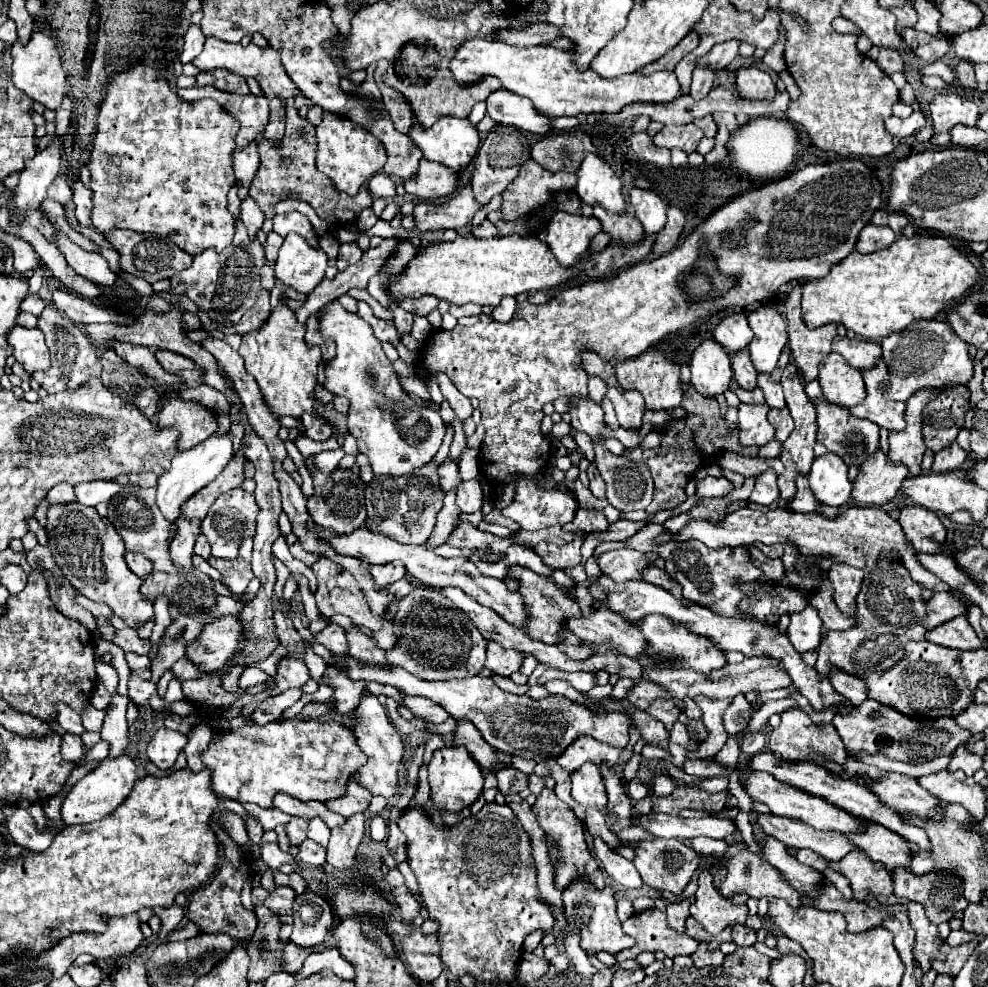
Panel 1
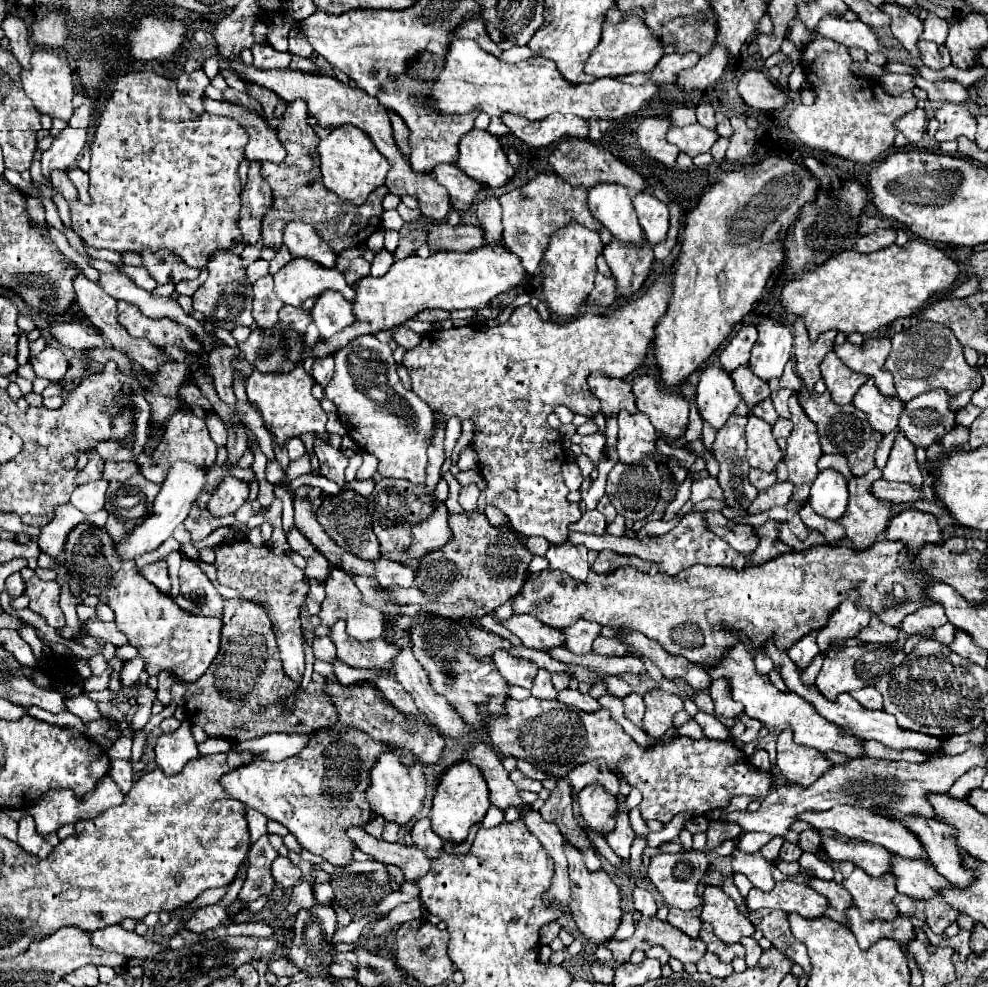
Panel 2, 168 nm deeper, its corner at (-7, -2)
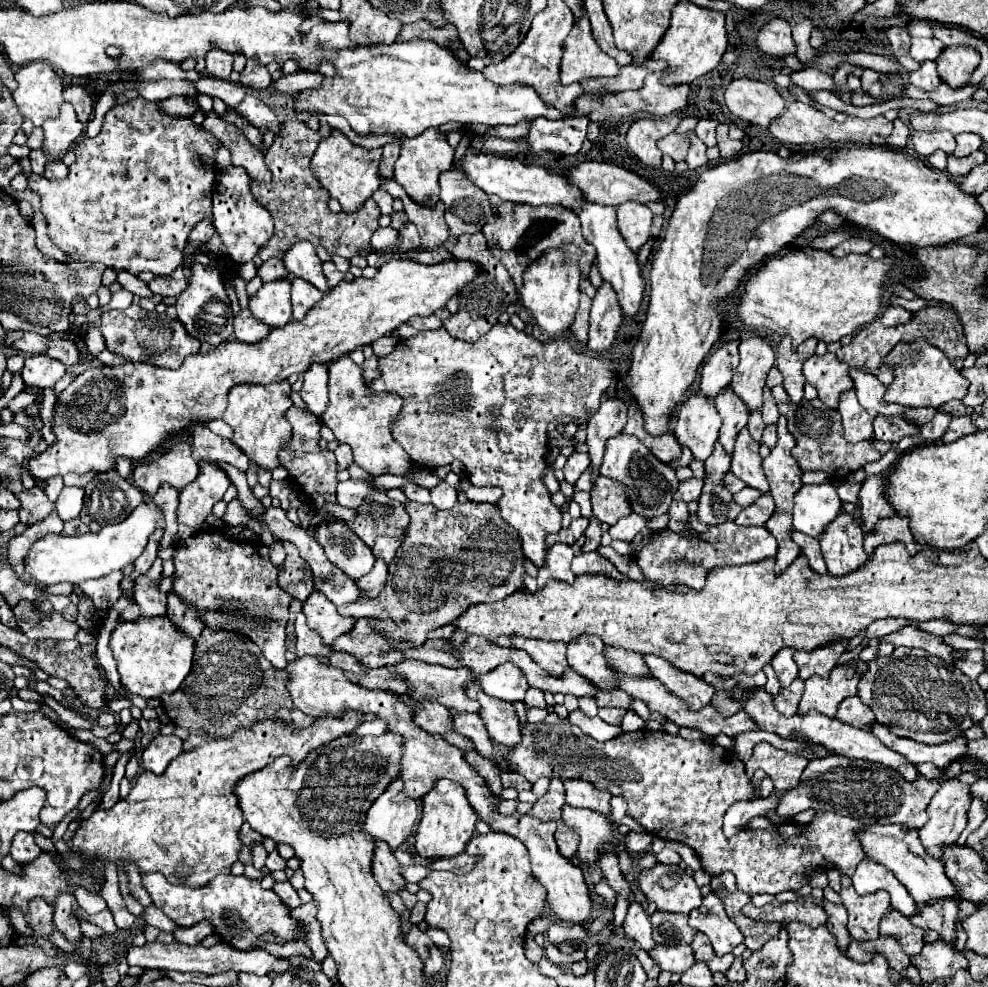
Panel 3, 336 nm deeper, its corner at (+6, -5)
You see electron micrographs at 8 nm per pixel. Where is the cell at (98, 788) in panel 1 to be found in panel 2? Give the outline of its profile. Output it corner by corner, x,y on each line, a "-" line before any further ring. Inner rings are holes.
106,774
104,778
100,778
98,786
96,786
90,794
82,796
82,800
80,800
72,790
52,790
52,792
46,794
44,798
40,798
34,806
30,806
28,812
34,816
38,832
40,832
42,836
46,836
46,834
56,832
58,828
62,828
62,826
66,826
66,824
76,824
78,820
92,820
94,816
102,814
102,812
108,810
110,806
120,806
124,800
126,800
126,794
124,794
124,792
120,790
120,786
112,780
112,776

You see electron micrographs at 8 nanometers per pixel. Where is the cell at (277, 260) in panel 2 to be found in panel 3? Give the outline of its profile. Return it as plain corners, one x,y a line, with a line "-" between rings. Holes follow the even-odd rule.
267,259
267,261
259,267
257,275
261,277
261,281
273,281
273,279
285,279
285,277
287,277
285,265
283,265
281,259

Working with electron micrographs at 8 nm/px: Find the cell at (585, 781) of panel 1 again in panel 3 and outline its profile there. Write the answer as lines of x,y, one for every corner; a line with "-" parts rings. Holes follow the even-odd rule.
565,805
563,819
567,825
571,825
579,831
579,847
575,853
575,857
579,861
595,863
605,849
615,849
619,845
615,827
601,813

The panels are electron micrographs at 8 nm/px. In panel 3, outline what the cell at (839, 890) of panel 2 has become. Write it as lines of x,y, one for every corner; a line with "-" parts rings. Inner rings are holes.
829,901
823,903
823,909
829,915
827,929
837,937
837,945
839,945
841,953
845,953
849,943
851,943
851,937
847,931
847,909
843,905
833,905

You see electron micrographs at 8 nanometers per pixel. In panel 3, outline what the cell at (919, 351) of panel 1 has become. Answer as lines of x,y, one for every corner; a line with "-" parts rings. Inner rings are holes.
915,341
911,345
899,343
893,353
885,357
885,363
895,369
895,379
885,391
887,403
901,403
907,407
933,407
939,409
951,399
963,399
967,395
969,381
951,365
943,351
927,345
925,341
-
907,349
913,349
907,353

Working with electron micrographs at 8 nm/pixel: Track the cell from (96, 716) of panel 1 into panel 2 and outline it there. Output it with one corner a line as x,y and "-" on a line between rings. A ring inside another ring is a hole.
80,694
76,698
66,698
66,708
80,716
84,722
92,722
92,720
100,720
102,714
98,710
98,704
94,700
90,700
86,694

